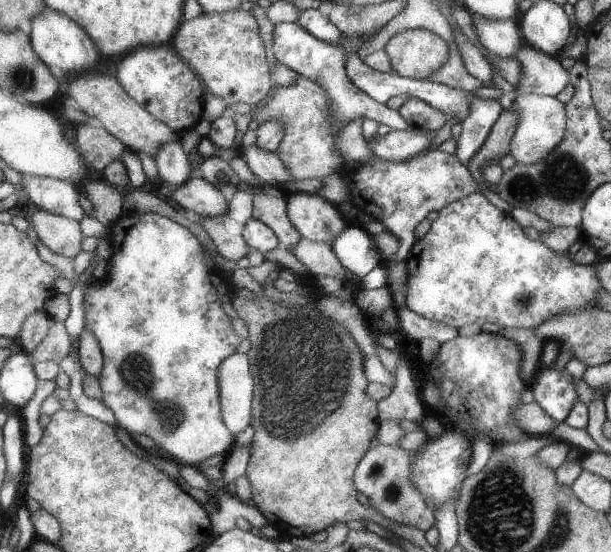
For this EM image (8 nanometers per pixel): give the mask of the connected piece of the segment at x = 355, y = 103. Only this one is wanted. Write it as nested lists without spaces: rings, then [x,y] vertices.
[[[282,22],[273,25],[271,48],[277,61],[284,64],[296,74],[316,80],[325,90],[330,98],[330,107],[333,110],[331,117],[335,120],[337,128],[343,128],[356,119],[374,119],[378,124],[385,124],[390,130],[410,130],[409,123],[402,114],[392,109],[387,103],[383,104],[370,97],[362,89],[354,86],[354,83],[346,75],[346,53],[348,51],[358,52],[366,40],[371,40],[378,32],[372,34],[356,34],[346,36],[340,44],[331,44],[314,37],[305,27],[298,22]]]

